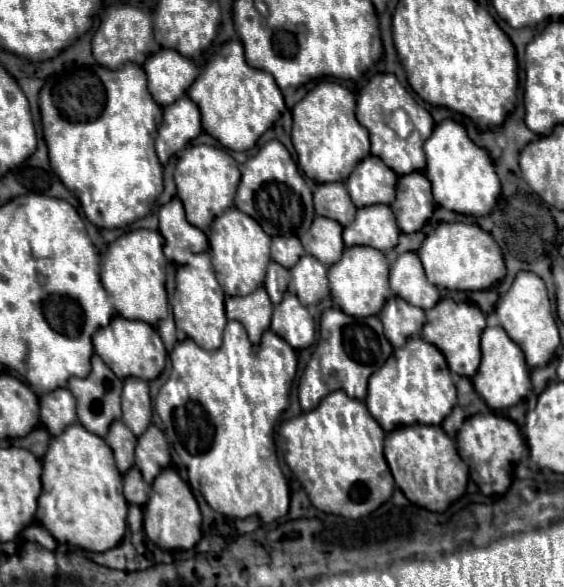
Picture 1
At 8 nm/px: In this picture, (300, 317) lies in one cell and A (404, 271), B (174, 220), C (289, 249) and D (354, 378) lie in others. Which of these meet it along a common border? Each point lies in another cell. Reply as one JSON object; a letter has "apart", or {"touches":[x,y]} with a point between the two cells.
{"A":"apart","B":"apart","C":"apart","D":{"touches":[316,335]}}

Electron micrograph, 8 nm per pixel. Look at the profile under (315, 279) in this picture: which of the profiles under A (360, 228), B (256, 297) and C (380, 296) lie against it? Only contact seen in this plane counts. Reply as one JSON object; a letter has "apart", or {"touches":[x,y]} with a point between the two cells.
{"A":"apart","B":"apart","C":{"touches":[328,282]}}

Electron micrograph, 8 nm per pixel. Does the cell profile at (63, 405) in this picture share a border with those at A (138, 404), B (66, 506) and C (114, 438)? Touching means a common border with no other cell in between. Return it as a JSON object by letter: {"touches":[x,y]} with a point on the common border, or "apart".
{"A":"apart","B":{"touches":[64,429]},"C":"apart"}

